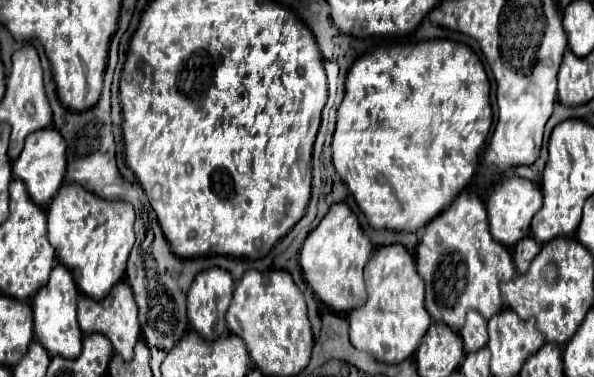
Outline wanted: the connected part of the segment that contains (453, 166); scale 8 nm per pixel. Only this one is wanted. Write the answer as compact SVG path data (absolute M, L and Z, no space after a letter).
M427 39L419 43L405 43L405 45L375 49L371 53L365 53L361 59L357 59L357 63L353 63L353 67L347 73L345 97L337 109L337 127L331 143L333 165L335 165L335 171L341 175L343 183L353 193L359 209L363 211L363 215L367 217L367 223L373 229L393 229L393 231L415 233L421 227L425 227L431 219L435 219L441 211L445 211L445 207L449 207L449 203L453 203L453 199L471 183L479 167L479 157L481 157L485 139L489 135L491 121L493 121L493 113L489 105L489 79L485 75L483 63L467 45L451 39Z

